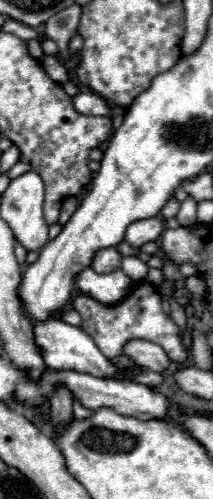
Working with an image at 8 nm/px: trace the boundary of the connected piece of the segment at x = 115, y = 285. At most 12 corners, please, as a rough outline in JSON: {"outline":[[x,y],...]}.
{"outline":[[85,268],[75,278],[83,294],[105,306],[125,300],[133,280],[121,268],[97,274]]}

